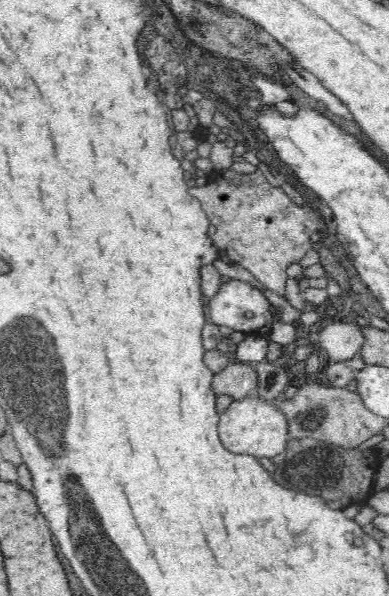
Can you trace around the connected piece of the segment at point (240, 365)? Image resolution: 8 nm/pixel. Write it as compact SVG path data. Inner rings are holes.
M238 359L225 363L223 369L215 373L212 384L217 394L227 394L239 399L241 395L248 395L257 390L259 383L258 371L253 363Z

